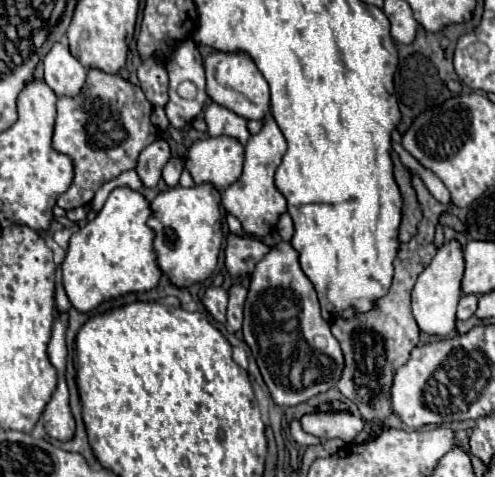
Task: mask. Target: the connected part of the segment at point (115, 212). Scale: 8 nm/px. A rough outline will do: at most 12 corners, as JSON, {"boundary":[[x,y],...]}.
{"boundary":[[116,187],[72,235],[62,273],[86,313],[150,291],[150,201]]}

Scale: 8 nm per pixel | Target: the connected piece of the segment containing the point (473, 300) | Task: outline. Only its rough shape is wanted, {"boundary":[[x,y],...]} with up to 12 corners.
{"boundary":[[466,295],[458,303],[458,319],[472,317],[478,305],[476,295]]}

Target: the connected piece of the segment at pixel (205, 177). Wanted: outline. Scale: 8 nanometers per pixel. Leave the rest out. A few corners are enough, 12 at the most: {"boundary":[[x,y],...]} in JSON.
{"boundary":[[206,137],[188,147],[196,185],[226,189],[242,175],[244,145]]}

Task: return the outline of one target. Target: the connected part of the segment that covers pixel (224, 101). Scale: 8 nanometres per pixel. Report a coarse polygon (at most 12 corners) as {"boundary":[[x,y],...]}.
{"boundary":[[248,53],[204,59],[214,103],[244,119],[270,111],[268,83]]}

